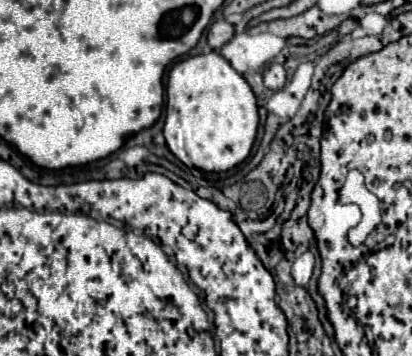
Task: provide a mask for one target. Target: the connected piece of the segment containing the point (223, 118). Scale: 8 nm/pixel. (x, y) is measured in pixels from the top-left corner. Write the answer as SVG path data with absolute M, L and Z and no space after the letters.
M218 52L184 58L176 62L168 72L165 91L168 100L165 105L163 135L170 152L182 163L203 172L226 172L248 158L258 130L258 106L252 88L248 86L244 76L230 66L228 60L224 60Z

